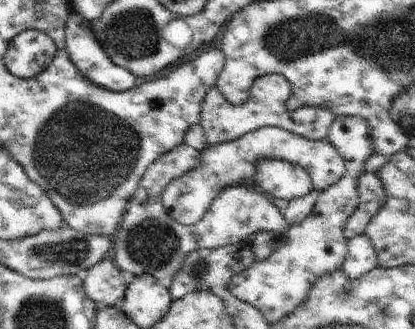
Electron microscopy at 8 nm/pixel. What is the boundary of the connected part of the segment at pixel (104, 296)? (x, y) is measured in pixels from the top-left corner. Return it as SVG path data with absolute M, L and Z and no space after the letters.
M111 256L90 267L87 273L83 281L84 291L94 303L112 307L124 299L130 276L116 267Z

